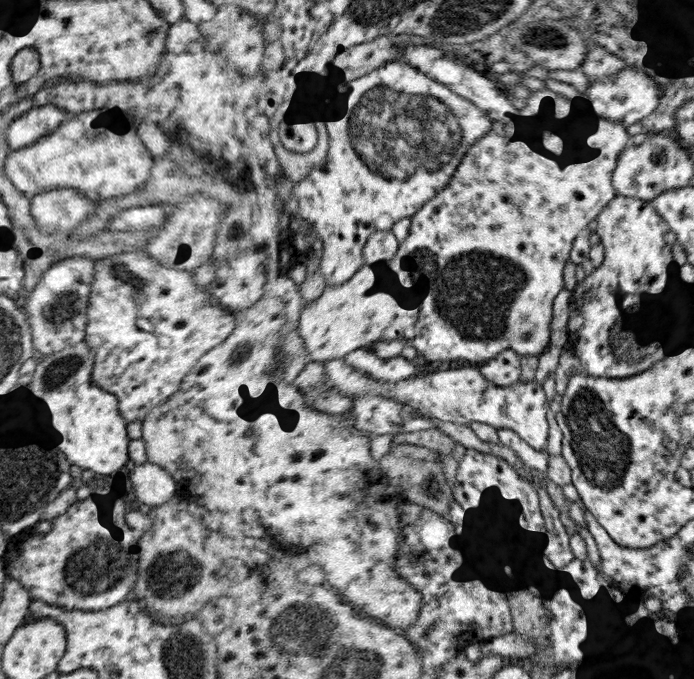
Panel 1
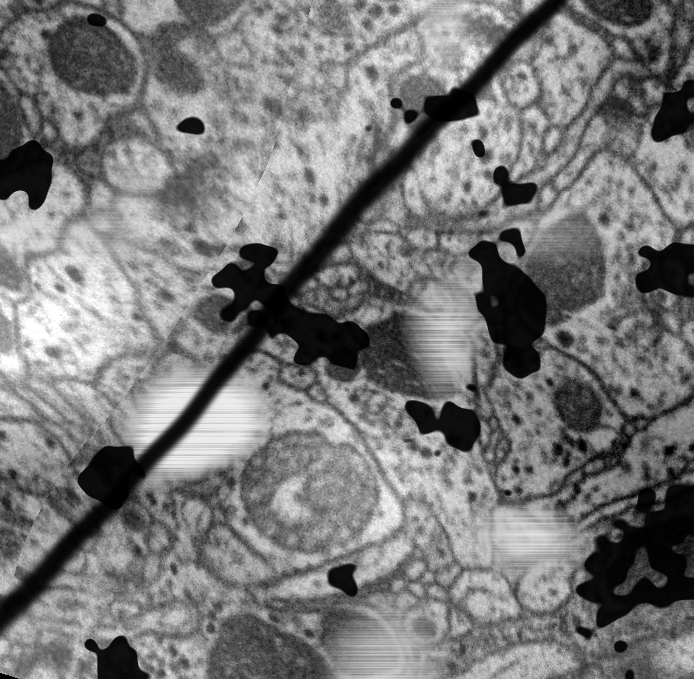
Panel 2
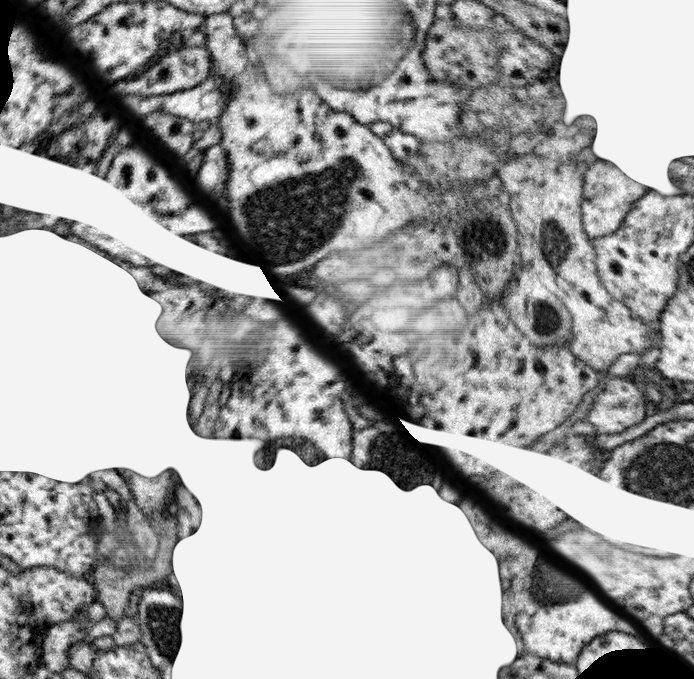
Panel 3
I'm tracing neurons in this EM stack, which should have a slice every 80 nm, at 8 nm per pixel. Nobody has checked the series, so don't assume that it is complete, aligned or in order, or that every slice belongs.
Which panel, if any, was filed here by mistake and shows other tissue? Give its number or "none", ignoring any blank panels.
none

